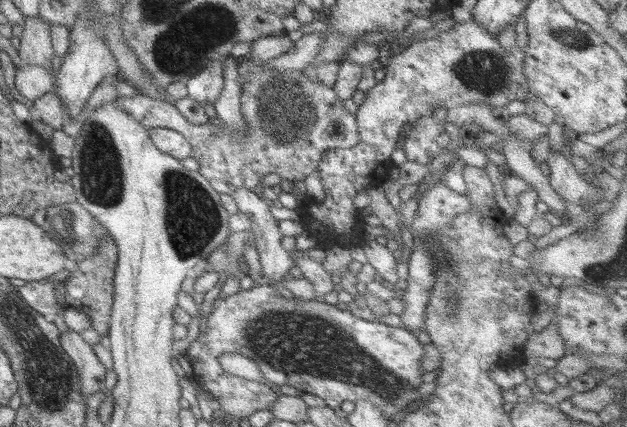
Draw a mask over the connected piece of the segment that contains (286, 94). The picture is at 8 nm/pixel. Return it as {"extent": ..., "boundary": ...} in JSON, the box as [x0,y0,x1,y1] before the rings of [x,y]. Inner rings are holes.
{"extent":[113,57,358,195],"boundary":[[[250,57],[240,58],[237,62],[237,70],[241,89],[241,94],[239,97],[239,110],[240,114],[242,114],[242,118],[244,118],[246,131],[244,131],[244,135],[242,135],[242,137],[236,137],[236,139],[232,139],[232,137],[228,135],[228,131],[224,129],[224,125],[222,125],[222,129],[214,129],[212,125],[208,125],[207,123],[198,125],[188,123],[188,121],[186,121],[186,119],[180,115],[180,112],[176,110],[176,108],[173,106],[173,103],[168,104],[168,102],[164,102],[162,100],[154,100],[150,97],[144,96],[142,93],[138,93],[134,96],[118,96],[113,99],[114,105],[116,105],[116,107],[120,107],[120,109],[124,109],[124,113],[128,113],[128,115],[130,115],[134,121],[137,121],[146,129],[164,128],[182,135],[182,137],[184,137],[184,139],[190,144],[190,157],[191,159],[194,159],[194,162],[196,162],[197,166],[197,169],[195,171],[210,185],[210,188],[218,195],[231,195],[236,189],[239,188],[246,190],[258,190],[259,183],[262,180],[263,176],[271,173],[277,175],[282,180],[295,183],[297,189],[300,189],[302,187],[302,182],[306,176],[317,169],[319,160],[323,155],[322,153],[326,151],[327,148],[347,148],[354,146],[354,144],[358,142],[358,131],[356,131],[356,121],[354,119],[354,115],[350,114],[348,111],[346,111],[346,109],[344,109],[344,103],[336,97],[334,91],[332,91],[332,88],[326,85],[322,85],[322,83],[318,82],[317,80],[314,81],[313,79],[309,79],[304,75],[302,70],[288,69],[288,71],[276,71],[276,69],[270,65],[270,61],[258,61],[258,59],[252,59]]]}

